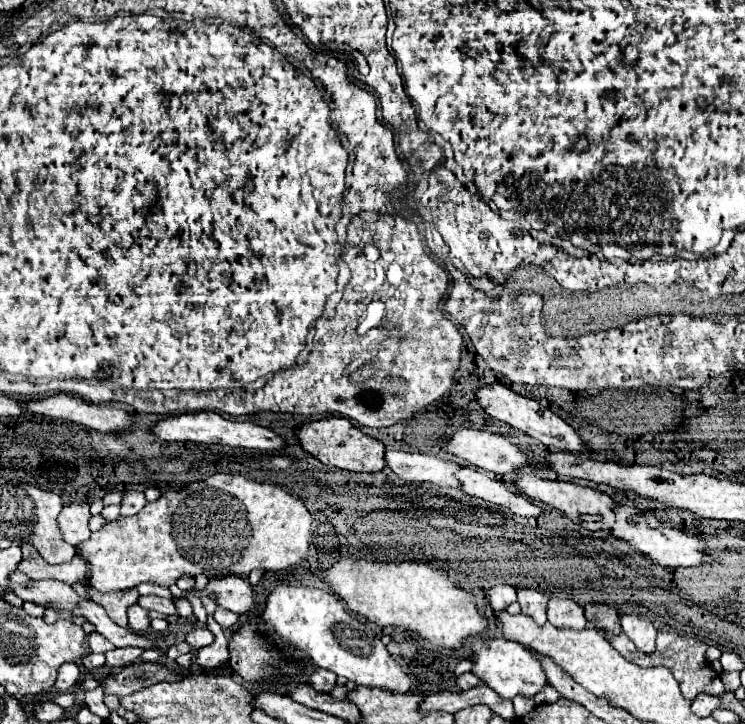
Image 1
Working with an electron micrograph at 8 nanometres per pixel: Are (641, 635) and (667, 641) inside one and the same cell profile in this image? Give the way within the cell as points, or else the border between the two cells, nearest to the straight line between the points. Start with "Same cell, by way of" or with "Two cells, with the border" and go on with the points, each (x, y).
Two cells, with the border (623, 631), (629, 639), (632, 639), (638, 650), (646, 654), (653, 654), (657, 644), (657, 629)

